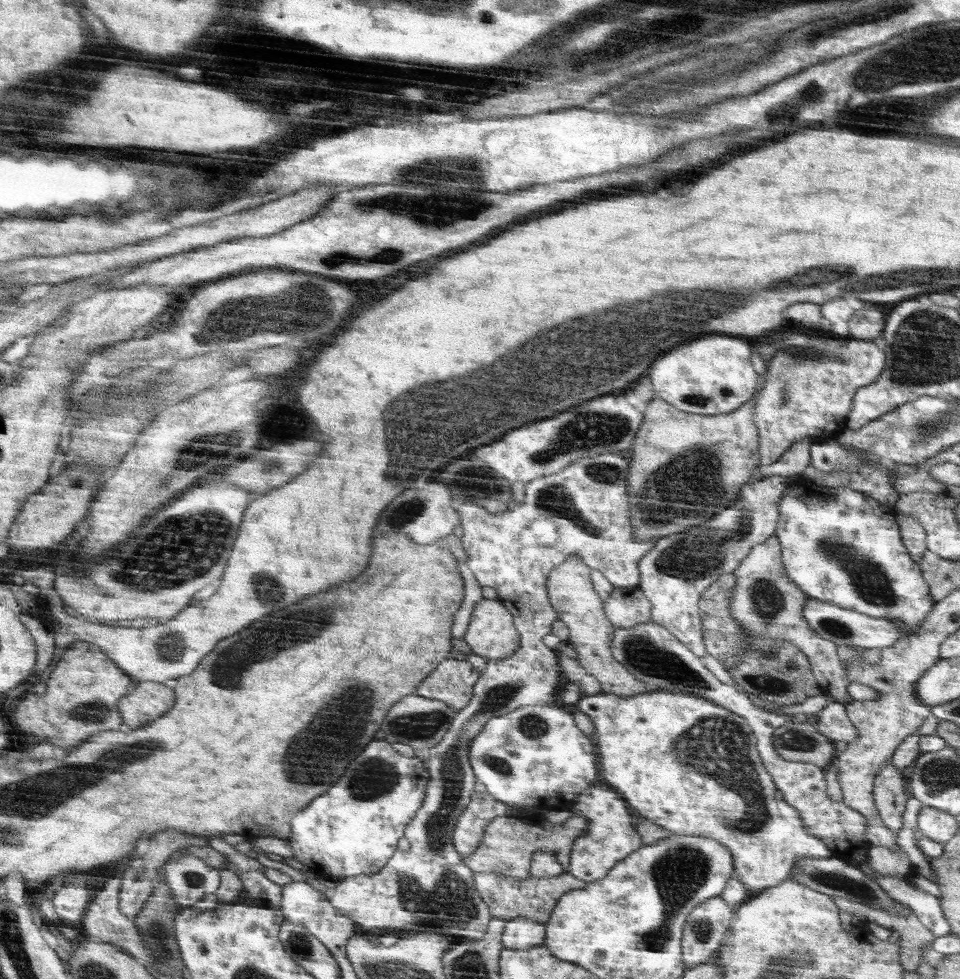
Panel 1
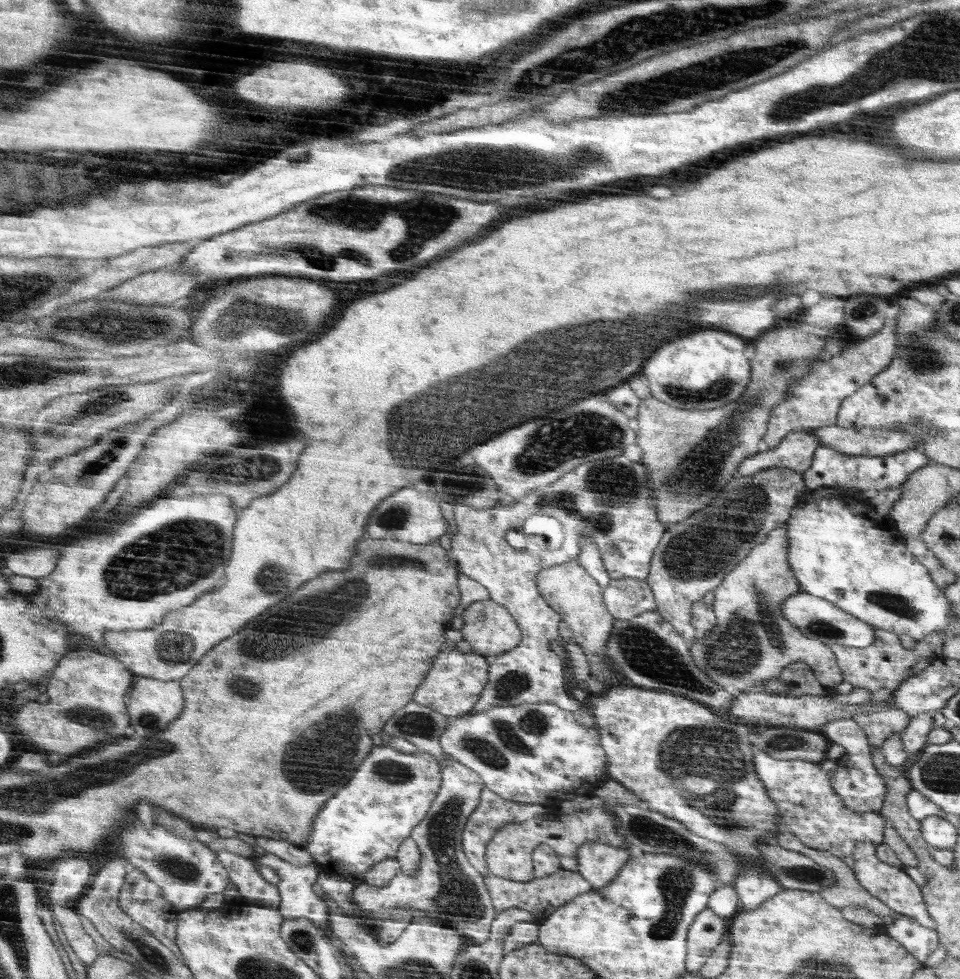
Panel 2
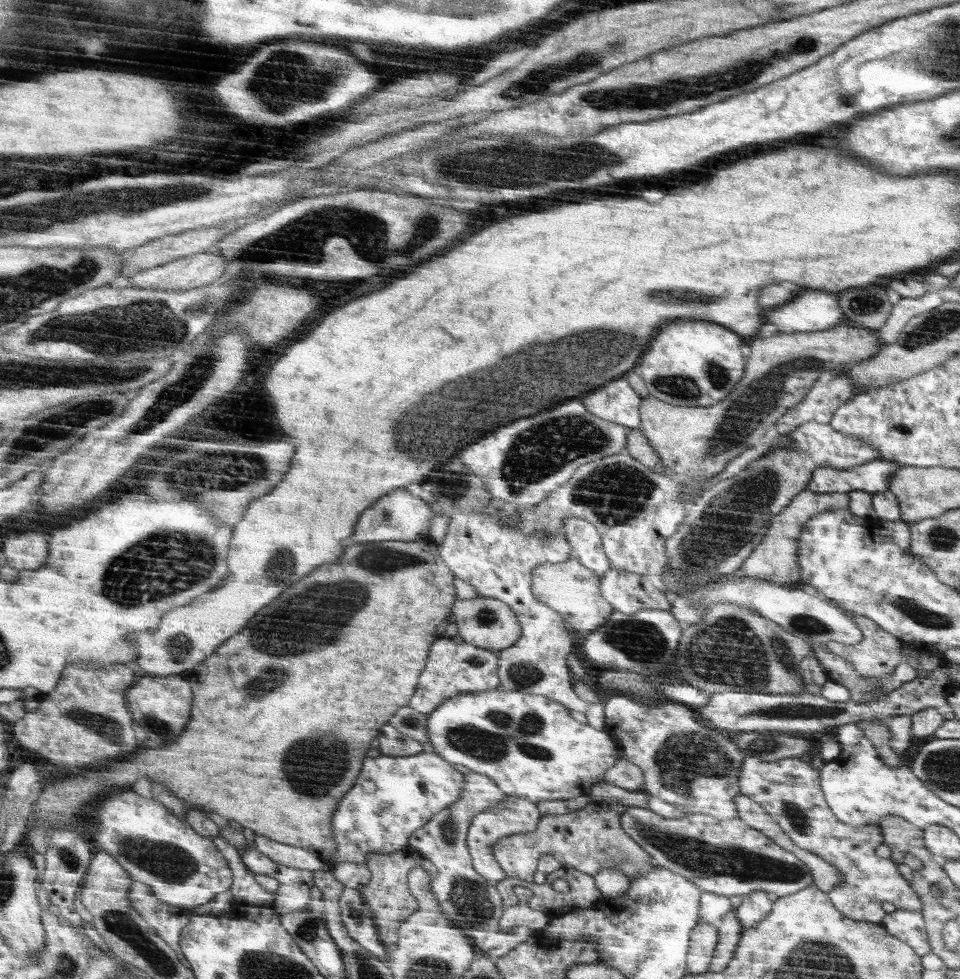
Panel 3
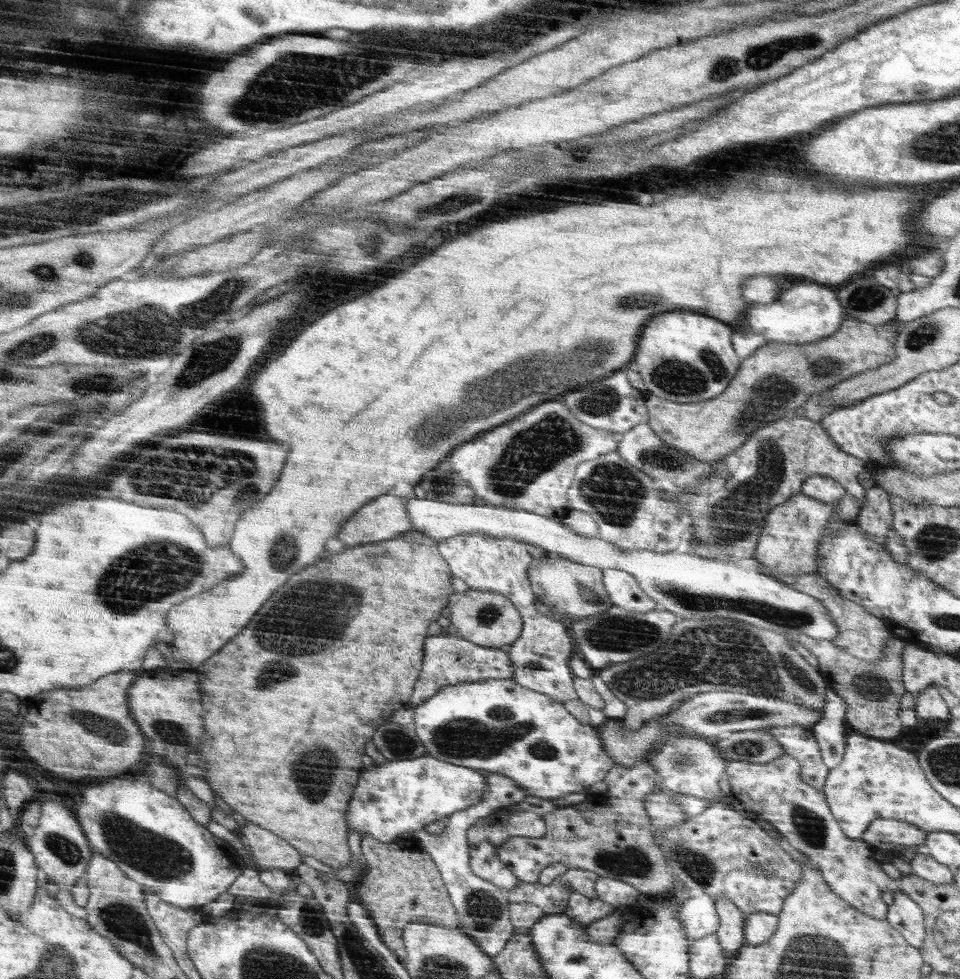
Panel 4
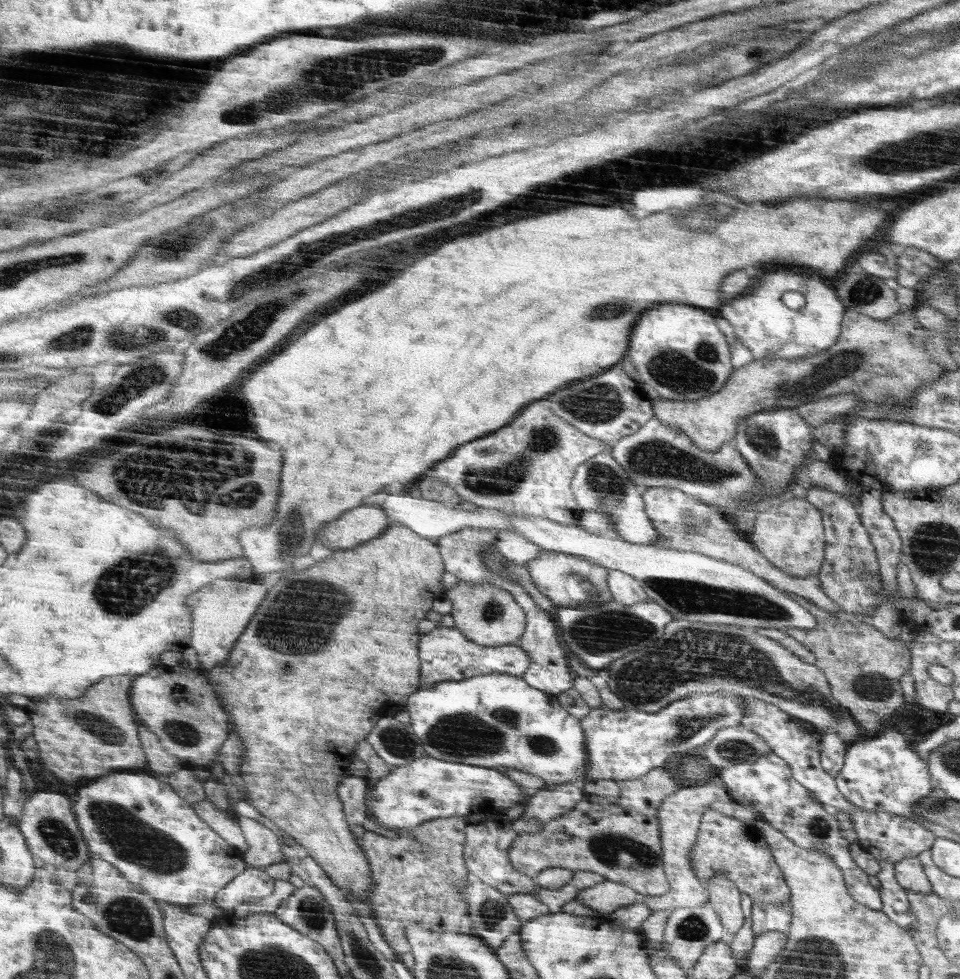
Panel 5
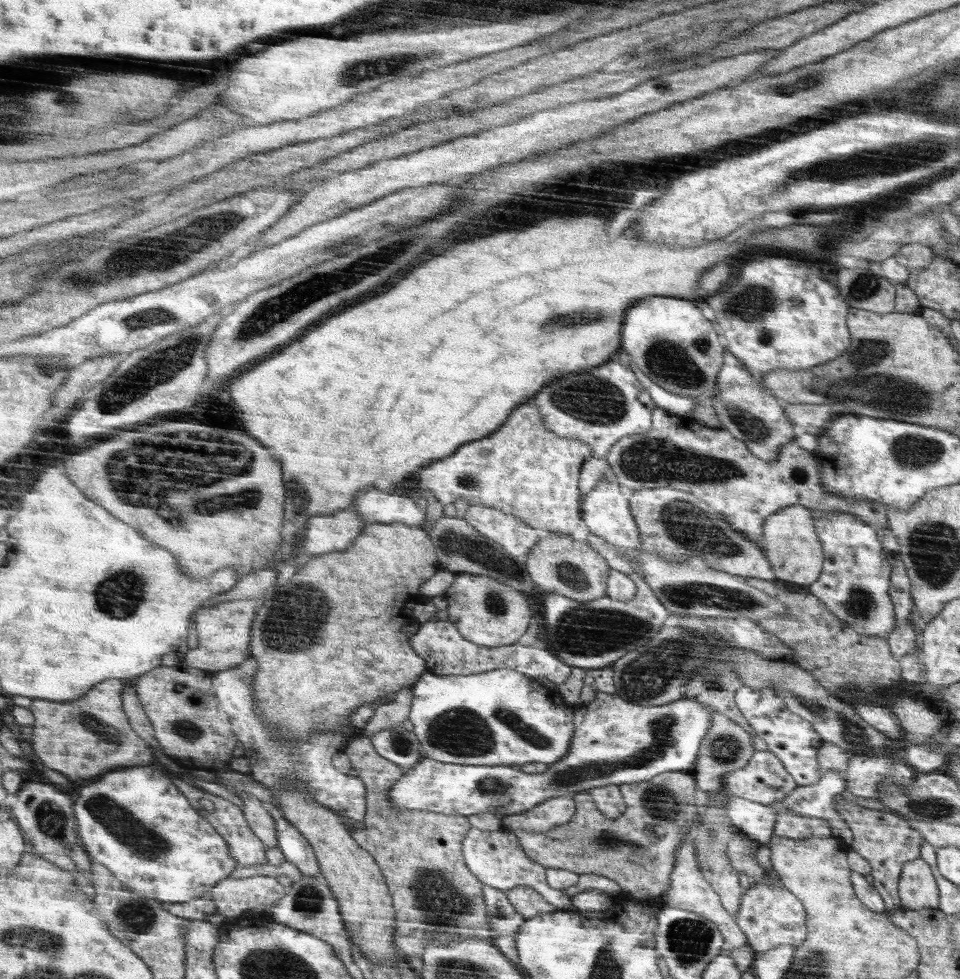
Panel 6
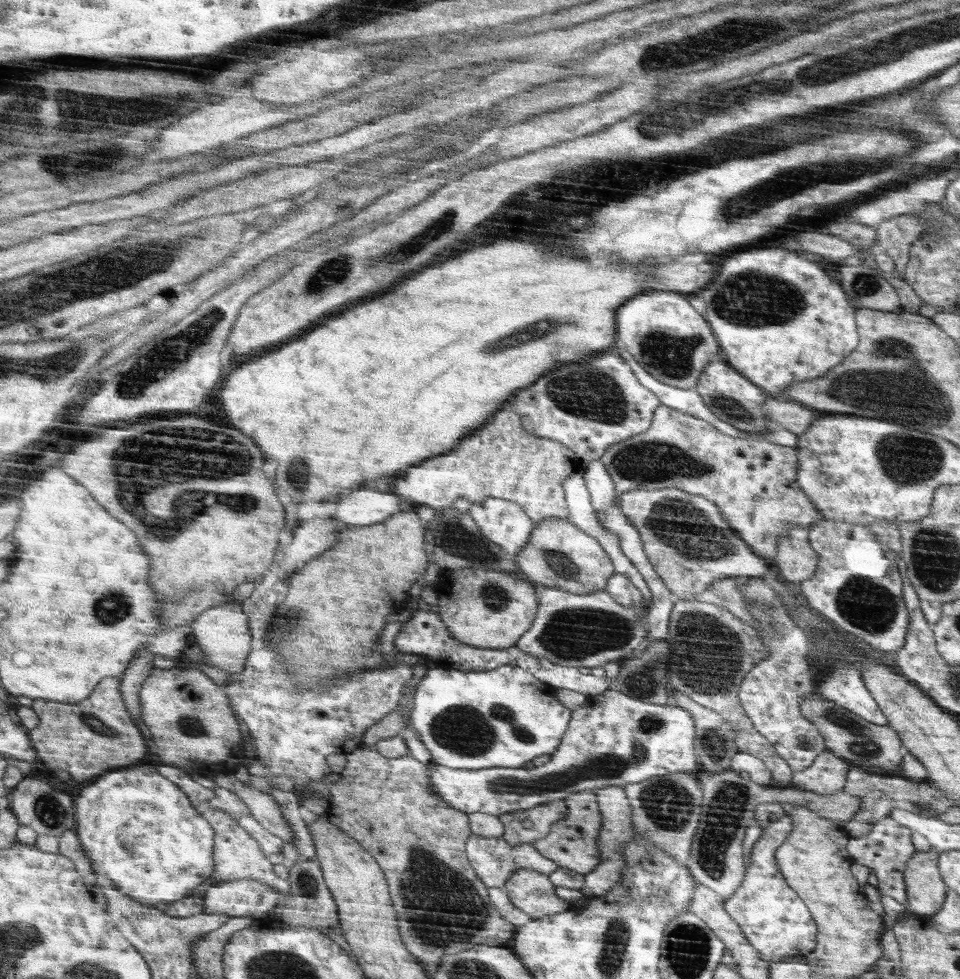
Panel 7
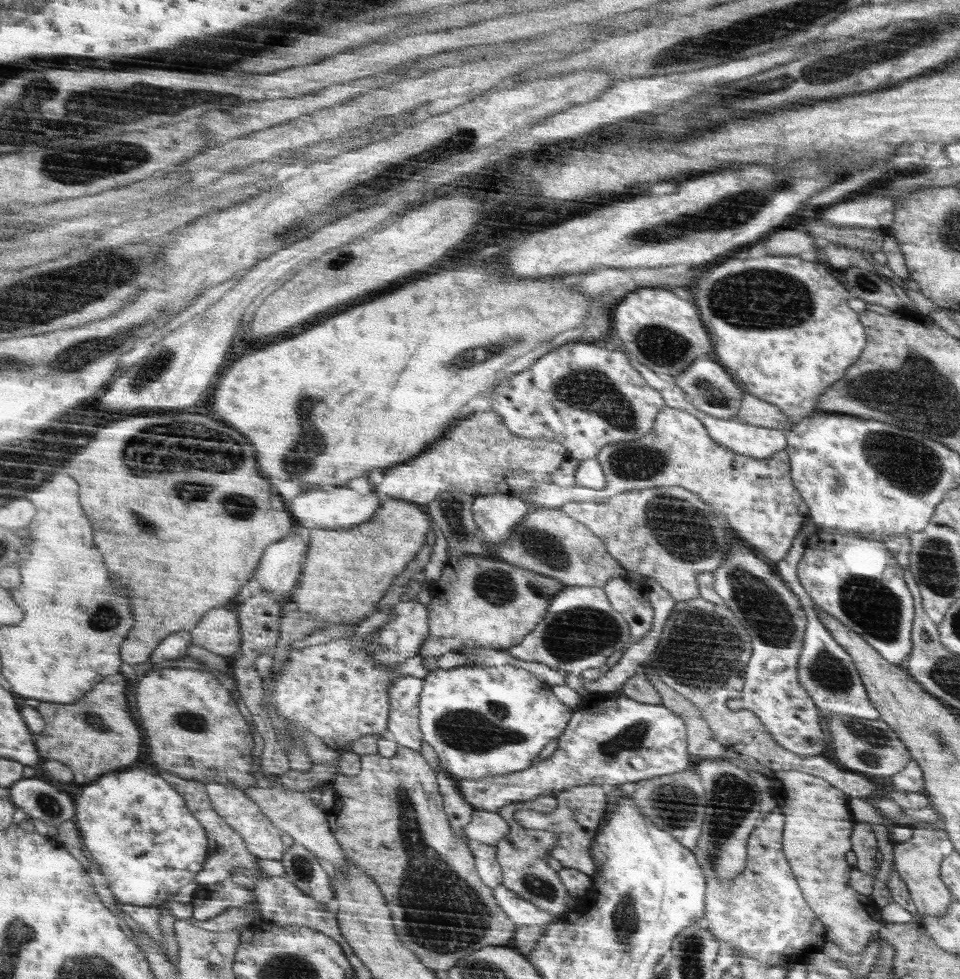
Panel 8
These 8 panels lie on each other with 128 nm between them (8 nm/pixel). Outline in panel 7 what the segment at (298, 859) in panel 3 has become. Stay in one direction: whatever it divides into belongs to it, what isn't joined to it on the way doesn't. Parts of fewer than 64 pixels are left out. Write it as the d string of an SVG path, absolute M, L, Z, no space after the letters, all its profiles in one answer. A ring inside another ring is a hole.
M220 773L214 781L222 788L229 788L232 792L236 792L249 806L254 820L257 820L262 828L266 828L268 832L274 833L274 836L278 836L285 842L294 842L292 829L271 793L250 787L236 778L234 773Z

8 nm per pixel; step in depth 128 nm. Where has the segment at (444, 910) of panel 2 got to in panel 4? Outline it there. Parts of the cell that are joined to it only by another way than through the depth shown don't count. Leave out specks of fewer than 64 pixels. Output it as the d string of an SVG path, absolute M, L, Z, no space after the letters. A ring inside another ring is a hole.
M487 773L486 791L482 793L480 802L445 817L446 827L442 829L442 833L430 835L426 829L413 831L413 838L418 840L421 843L422 849L430 854L441 872L441 877L444 878L449 900L461 918L459 928L461 930L464 928L462 932L472 938L492 958L505 950L507 944L516 935L517 931L510 920L507 890L494 885L473 872L470 866L470 847L466 832L469 832L469 828L478 819L492 815L502 807L516 805L524 800L527 795L528 792L518 788L508 776L498 773Z

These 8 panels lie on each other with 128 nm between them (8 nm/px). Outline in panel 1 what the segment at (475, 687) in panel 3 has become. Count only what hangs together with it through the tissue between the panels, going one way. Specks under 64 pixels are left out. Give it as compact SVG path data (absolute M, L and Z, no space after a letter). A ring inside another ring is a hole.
M462 656L446 660L418 686L415 694L426 698L442 700L454 711L466 707L473 698L477 680L481 678L478 670L466 662Z

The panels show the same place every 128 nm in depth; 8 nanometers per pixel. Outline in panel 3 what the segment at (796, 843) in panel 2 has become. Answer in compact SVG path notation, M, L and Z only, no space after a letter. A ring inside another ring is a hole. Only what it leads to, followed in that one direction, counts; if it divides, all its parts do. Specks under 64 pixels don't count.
M746 795L736 796L736 807L740 820L762 832L768 838L784 850L790 851L800 861L804 862L811 870L814 878L814 885L820 888L821 892L830 893L843 882L843 875L832 864L826 862L822 857L796 846L792 839L788 837L780 825L776 823L774 817L770 816L758 803L748 798Z

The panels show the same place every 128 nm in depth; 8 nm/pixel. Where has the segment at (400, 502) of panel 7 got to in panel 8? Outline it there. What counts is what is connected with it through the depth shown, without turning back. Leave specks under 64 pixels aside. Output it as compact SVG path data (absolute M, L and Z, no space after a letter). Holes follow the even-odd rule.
M340 486L327 487L324 490L312 488L306 492L300 492L290 499L282 498L282 503L290 511L290 515L294 516L298 526L303 524L309 528L348 529L370 520L378 508L381 508L383 499L374 492L362 495L354 489Z

